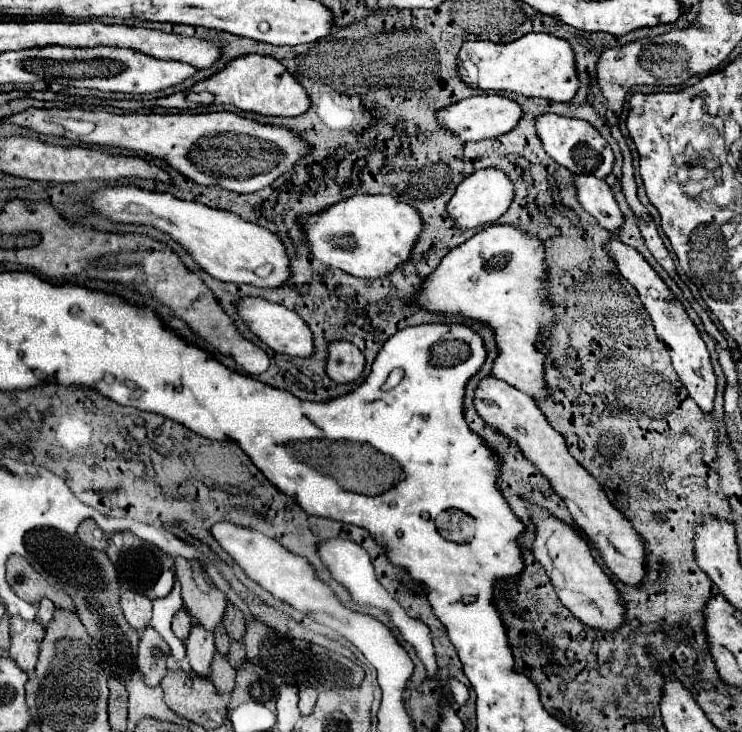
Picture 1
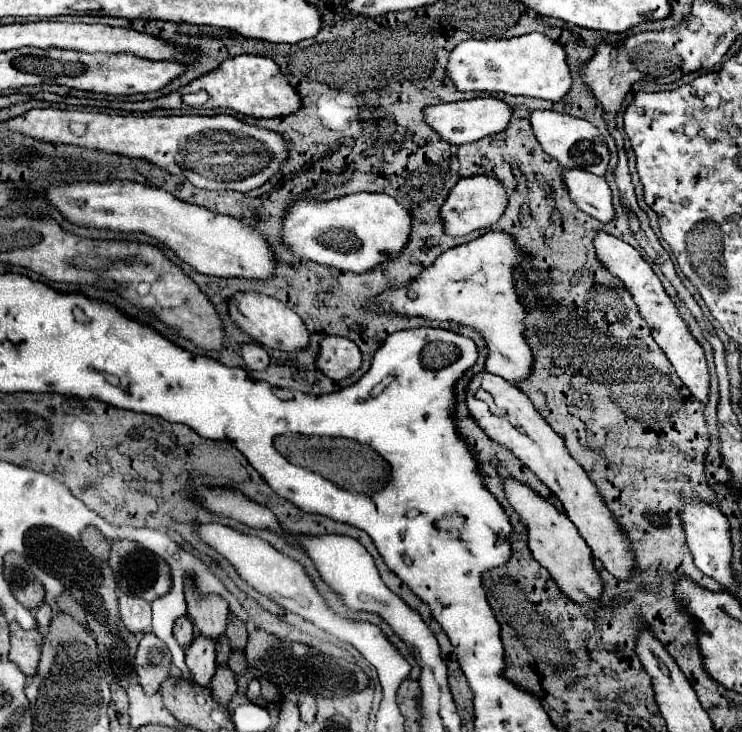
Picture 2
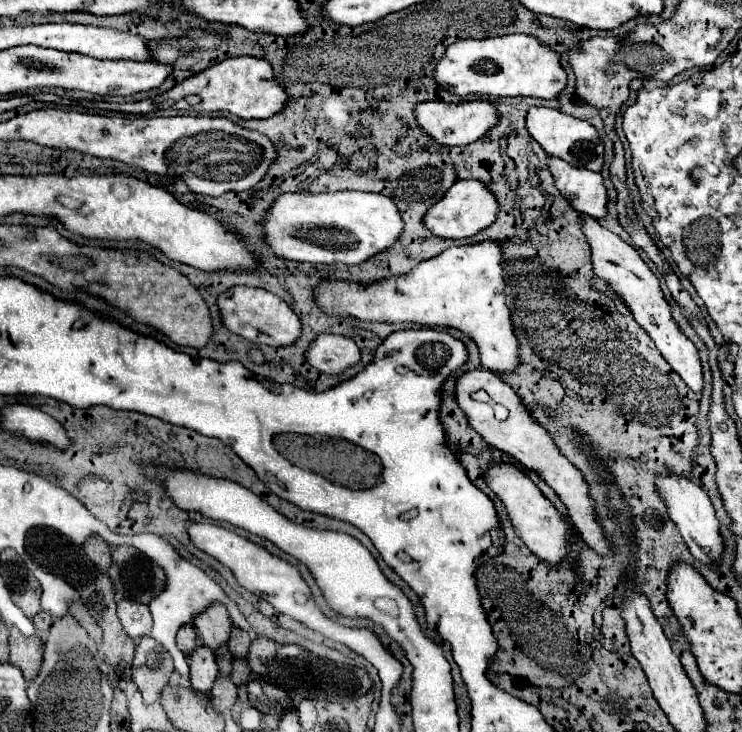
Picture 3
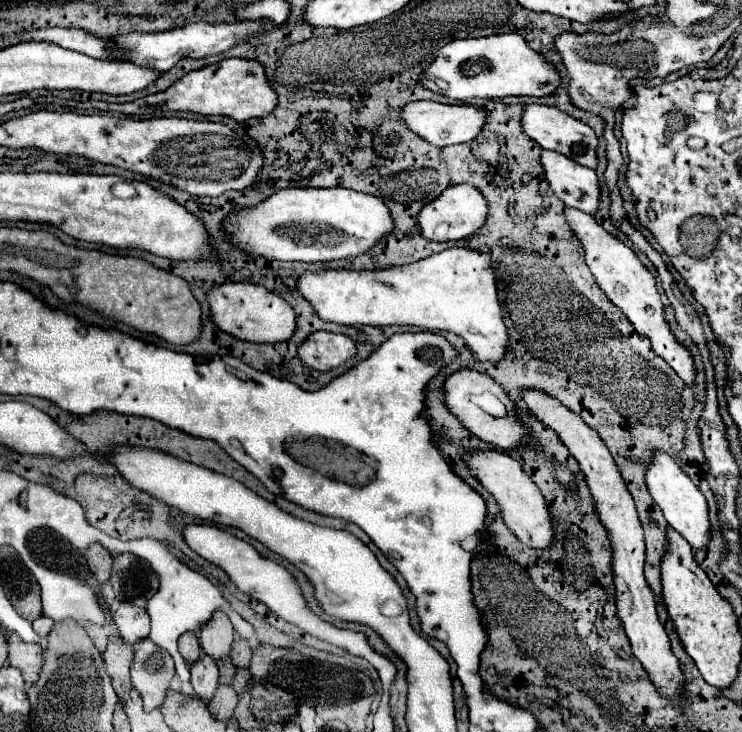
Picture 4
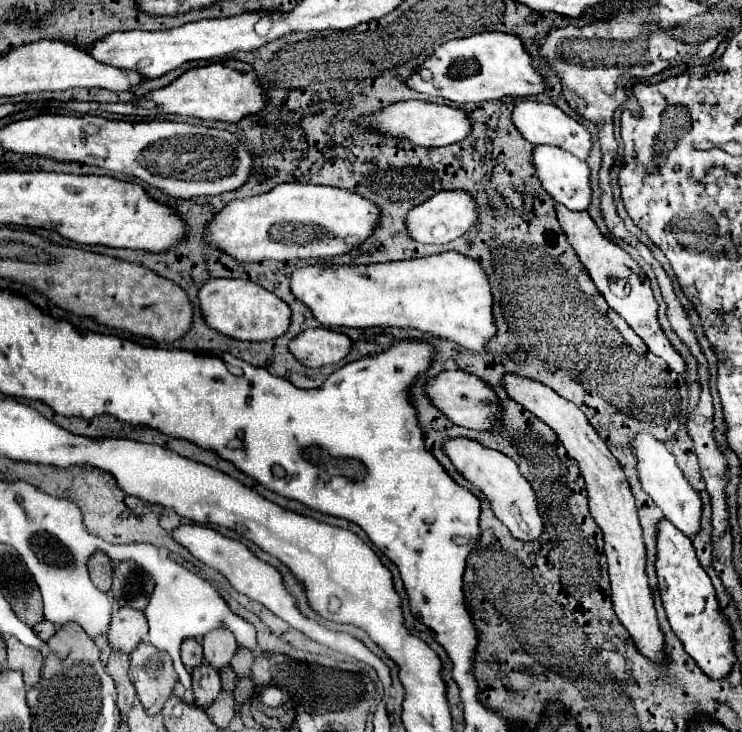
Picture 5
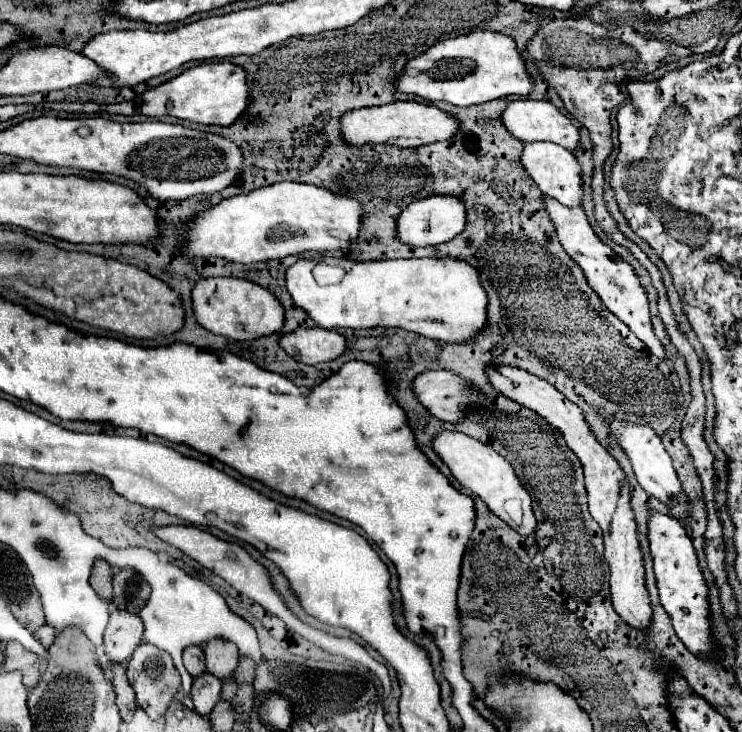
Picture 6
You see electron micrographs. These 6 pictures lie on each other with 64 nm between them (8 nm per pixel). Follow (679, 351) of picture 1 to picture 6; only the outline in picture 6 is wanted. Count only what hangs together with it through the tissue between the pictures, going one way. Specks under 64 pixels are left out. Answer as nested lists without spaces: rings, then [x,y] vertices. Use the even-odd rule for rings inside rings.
[[[546,198],[546,208],[548,214],[552,216],[552,222],[556,224],[556,232],[560,236],[560,242],[564,246],[564,250],[578,262],[578,266],[584,270],[588,284],[592,286],[592,290],[598,292],[600,300],[604,302],[604,306],[616,314],[646,346],[648,350],[658,356],[658,358],[668,358],[664,344],[656,338],[654,328],[652,328],[652,320],[650,320],[650,306],[648,306],[648,296],[646,290],[640,282],[640,276],[634,272],[634,268],[624,262],[610,246],[606,246],[592,230],[588,216],[584,214],[582,208],[568,208],[562,206],[560,202]]]

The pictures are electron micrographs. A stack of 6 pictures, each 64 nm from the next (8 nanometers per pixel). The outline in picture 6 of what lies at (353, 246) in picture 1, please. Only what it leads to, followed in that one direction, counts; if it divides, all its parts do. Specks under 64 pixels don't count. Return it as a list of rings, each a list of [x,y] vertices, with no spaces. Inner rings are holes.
[[[278,182],[266,188],[258,188],[256,192],[250,192],[244,196],[222,200],[214,208],[208,208],[202,214],[198,214],[188,228],[188,236],[186,236],[188,242],[184,250],[190,258],[218,256],[240,264],[262,262],[272,258],[280,260],[280,258],[286,258],[292,254],[304,254],[304,252],[326,254],[334,250],[346,250],[360,236],[362,218],[364,218],[364,208],[356,198],[334,194],[320,186],[298,184],[298,182]]]

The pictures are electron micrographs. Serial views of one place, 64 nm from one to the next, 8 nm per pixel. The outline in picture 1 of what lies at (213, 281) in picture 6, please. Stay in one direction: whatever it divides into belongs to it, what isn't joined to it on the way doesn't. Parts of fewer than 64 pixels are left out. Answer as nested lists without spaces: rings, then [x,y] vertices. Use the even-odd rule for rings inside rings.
[[[242,298],[238,304],[238,312],[250,326],[250,330],[274,352],[296,358],[308,358],[314,354],[314,338],[310,328],[306,326],[304,320],[300,320],[300,316],[296,316],[296,312],[284,308],[282,304],[274,304],[264,298]]]

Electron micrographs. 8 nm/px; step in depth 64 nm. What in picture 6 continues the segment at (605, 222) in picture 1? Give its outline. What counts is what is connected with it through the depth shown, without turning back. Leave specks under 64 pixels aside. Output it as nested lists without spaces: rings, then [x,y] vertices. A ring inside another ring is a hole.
[[[528,142],[528,144],[524,144],[520,162],[524,164],[524,168],[528,170],[528,174],[532,176],[532,180],[536,182],[536,186],[542,190],[544,196],[558,200],[560,204],[564,204],[568,208],[582,204],[582,198],[584,198],[582,168],[572,152],[568,152],[566,148],[560,148],[552,142]]]

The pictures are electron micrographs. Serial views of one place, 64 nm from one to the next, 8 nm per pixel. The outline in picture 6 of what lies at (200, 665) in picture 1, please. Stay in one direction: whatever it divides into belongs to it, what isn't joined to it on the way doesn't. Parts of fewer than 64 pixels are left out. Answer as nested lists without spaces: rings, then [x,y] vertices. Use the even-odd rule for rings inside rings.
[[[204,672],[204,674],[196,676],[194,684],[192,684],[194,710],[198,714],[206,716],[216,706],[216,702],[220,700],[220,688],[222,688],[222,682],[214,674]]]

